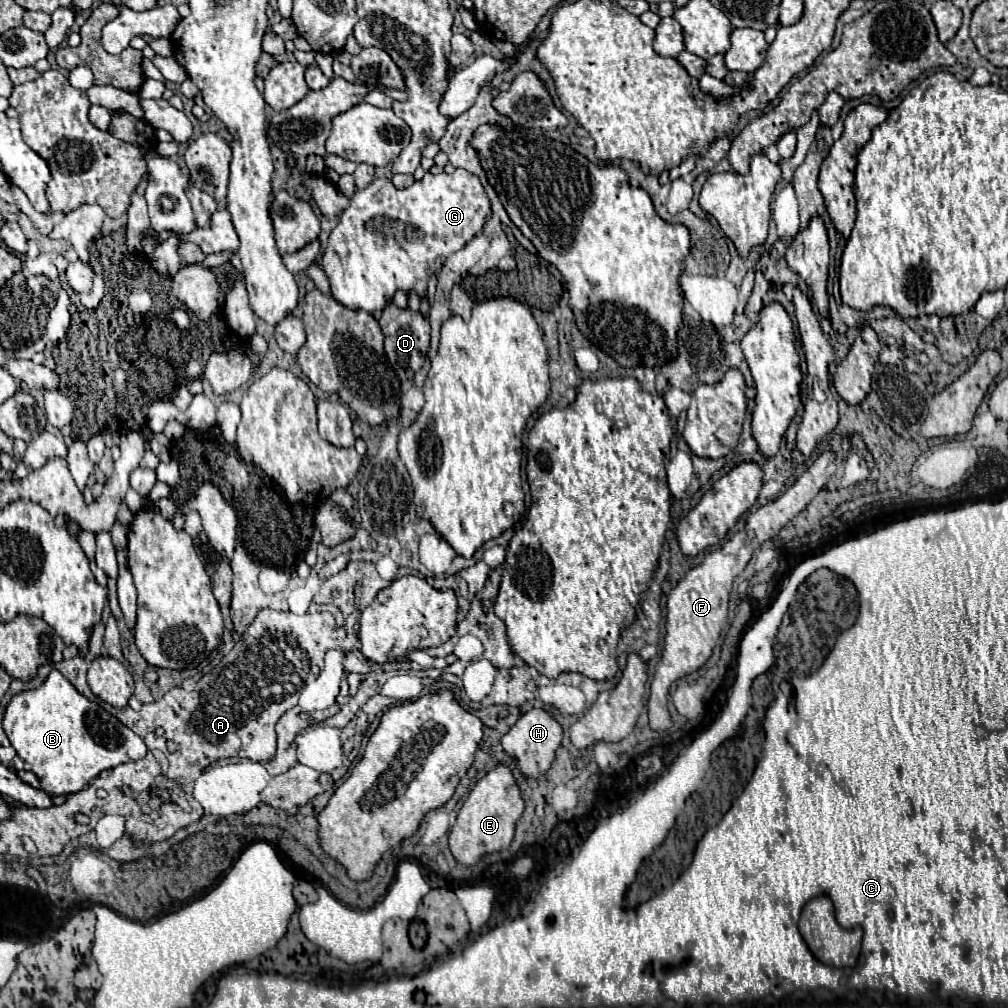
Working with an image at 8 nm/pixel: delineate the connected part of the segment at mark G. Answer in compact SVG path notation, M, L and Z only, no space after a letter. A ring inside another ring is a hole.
M457 168L453 174L425 172L423 180L413 182L403 190L397 190L387 178L373 180L367 188L357 190L351 196L351 204L341 214L339 226L335 226L335 230L331 232L327 248L323 252L321 268L331 284L333 298L351 310L365 310L369 314L381 312L399 288L405 292L415 290L423 298L431 272L439 270L451 254L461 250L477 234L477 230L481 232L489 212L489 200L479 178L463 168Z

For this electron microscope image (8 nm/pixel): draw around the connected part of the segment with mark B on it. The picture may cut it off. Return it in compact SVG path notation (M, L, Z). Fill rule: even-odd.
M55 668L39 688L23 690L9 700L3 714L3 730L17 754L39 778L43 790L53 796L79 792L99 772L145 758L147 752L143 740L135 732L105 712L97 702L77 692Z

